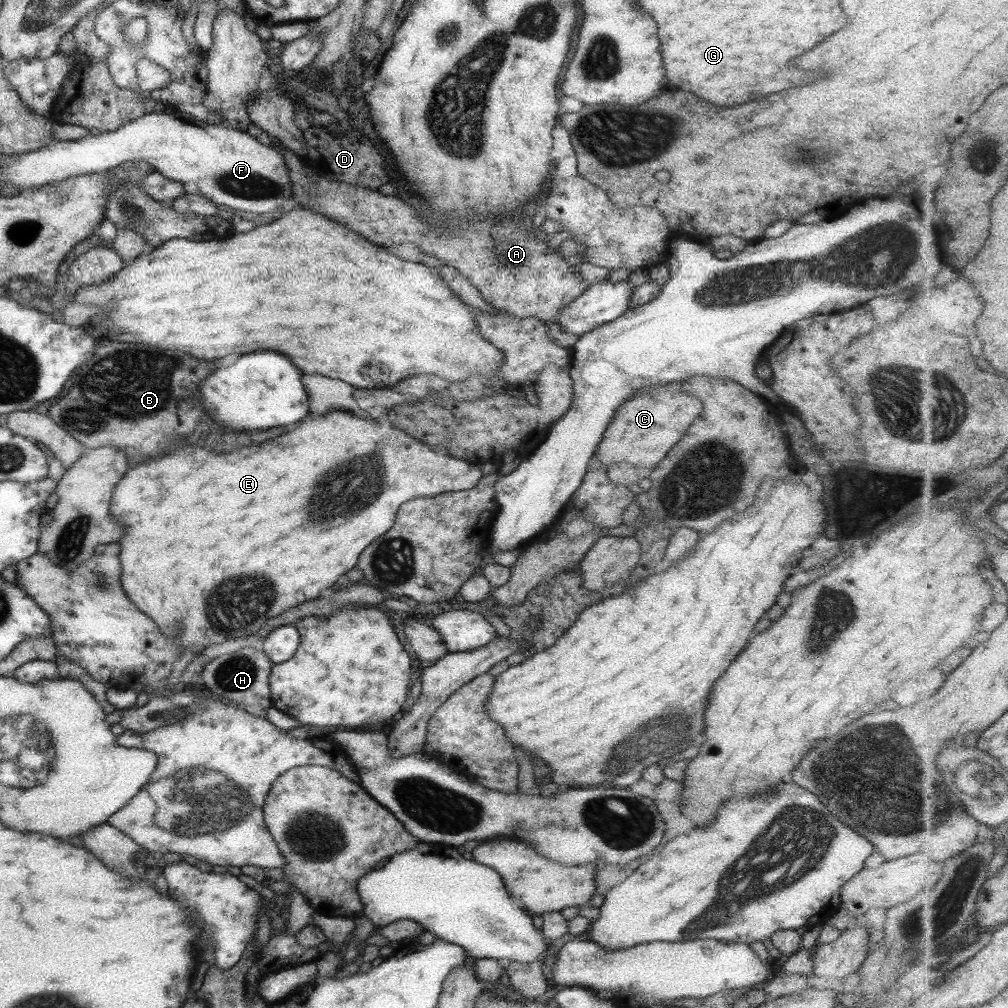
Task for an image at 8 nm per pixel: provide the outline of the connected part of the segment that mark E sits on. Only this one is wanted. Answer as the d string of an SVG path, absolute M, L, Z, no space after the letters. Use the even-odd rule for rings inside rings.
M331 410L329 414L323 414L323 416L307 416L295 430L291 430L287 434L281 434L281 436L271 438L261 444L241 446L241 448L235 448L235 450L231 450L227 454L219 454L219 456L209 450L201 450L199 446L191 446L191 443L187 446L185 439L177 440L174 446L175 448L167 451L165 455L159 455L125 473L113 489L108 509L109 515L121 525L121 538L117 540L119 544L117 558L121 562L119 565L121 565L122 572L119 583L122 583L121 589L123 589L125 597L141 613L153 620L159 627L161 635L165 635L169 639L177 639L181 652L185 652L193 645L198 652L201 652L207 644L223 648L225 642L230 639L247 638L257 632L268 618L273 618L301 602L314 600L317 590L323 590L323 588L329 588L331 584L335 584L337 576L345 574L349 568L355 566L361 550L369 542L373 542L377 536L381 536L383 532L387 532L391 528L397 508L403 502L444 492L469 490L479 483L479 479L483 475L479 466L435 452L430 445L407 435L405 429L393 427L389 416L385 414L381 415L379 420L374 421L363 414L357 416L353 416L353 413L345 414L345 410Z

